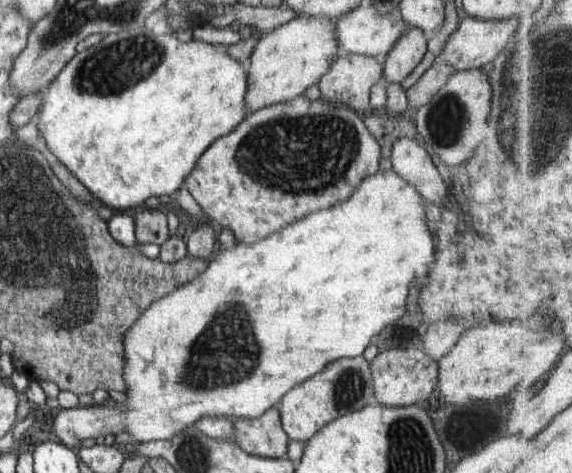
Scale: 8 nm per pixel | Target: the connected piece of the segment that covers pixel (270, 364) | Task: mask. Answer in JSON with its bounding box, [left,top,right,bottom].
[51,169,433,448]

